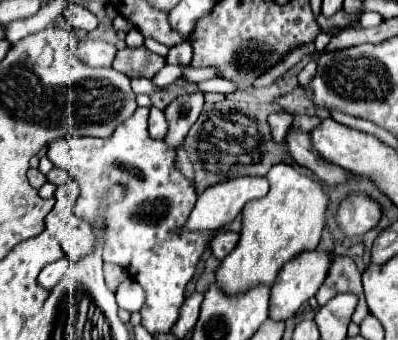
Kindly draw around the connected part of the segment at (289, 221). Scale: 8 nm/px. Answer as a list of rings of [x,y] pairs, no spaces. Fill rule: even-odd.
[[[288,164],[272,166],[266,178],[270,182],[270,192],[262,200],[252,200],[244,206],[240,242],[222,260],[216,272],[216,284],[228,294],[236,294],[258,284],[272,286],[278,270],[286,262],[302,250],[314,250],[318,246],[326,224],[328,196],[318,182]]]

